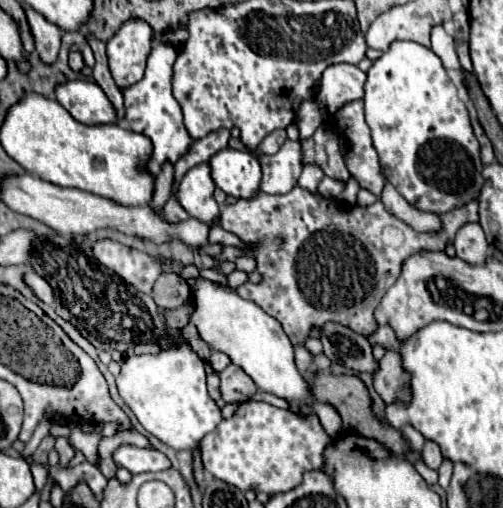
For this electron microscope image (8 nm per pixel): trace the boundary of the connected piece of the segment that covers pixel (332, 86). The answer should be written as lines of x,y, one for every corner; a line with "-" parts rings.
337,63
337,65
327,67
323,71
321,91
317,95
317,103
319,103
323,117
327,119
341,105
355,101
355,99
361,99
365,79
367,79
365,73
357,65

